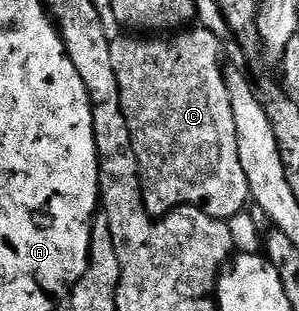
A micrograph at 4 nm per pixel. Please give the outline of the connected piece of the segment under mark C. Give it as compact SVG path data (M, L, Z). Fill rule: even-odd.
M195 27L192 33L187 32L179 31L174 35L123 35L127 37L116 36L112 40L113 71L117 75L121 107L125 115L125 123L129 123L129 135L133 139L133 151L137 155L139 175L143 178L143 202L148 215L153 219L162 219L166 213L181 209L185 205L192 205L205 211L205 215L213 215L218 221L230 222L232 217L236 217L248 208L251 201L251 188L249 179L245 179L245 171L241 168L241 155L237 151L237 119L233 115L233 103L227 86L225 64L223 65L225 45L217 35L213 35L213 31L208 29Z

